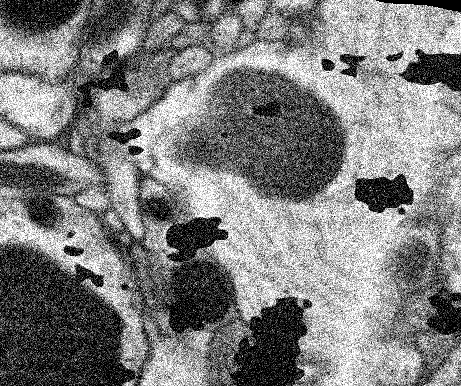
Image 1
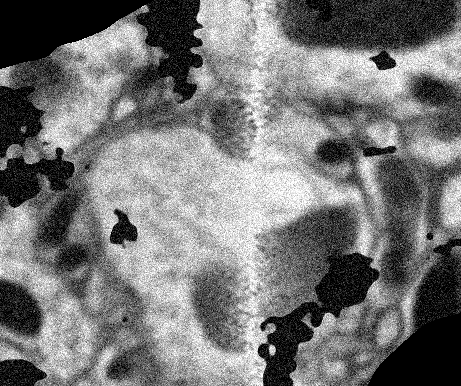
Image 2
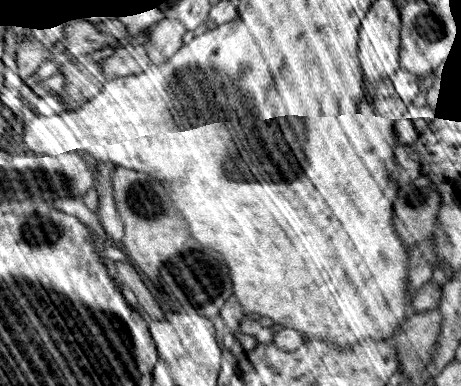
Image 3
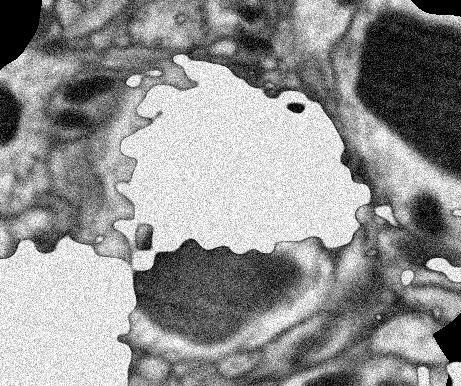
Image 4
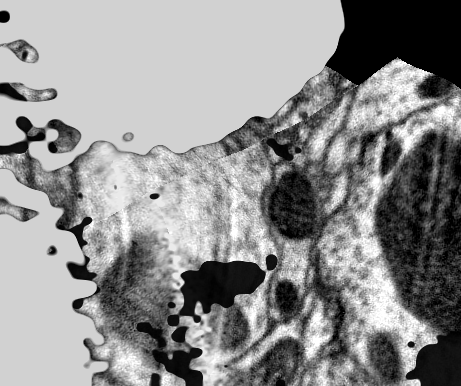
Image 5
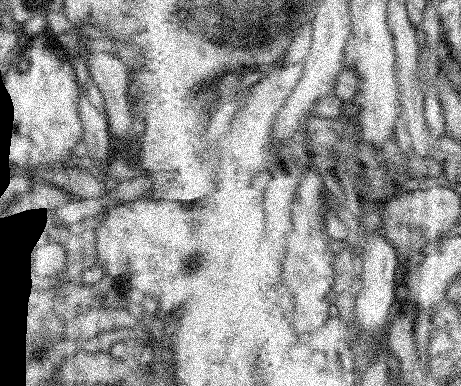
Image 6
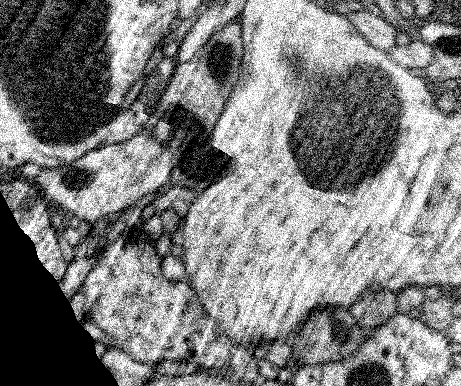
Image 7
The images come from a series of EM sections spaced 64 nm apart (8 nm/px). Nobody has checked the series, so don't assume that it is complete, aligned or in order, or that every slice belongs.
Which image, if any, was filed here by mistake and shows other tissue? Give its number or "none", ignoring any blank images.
6

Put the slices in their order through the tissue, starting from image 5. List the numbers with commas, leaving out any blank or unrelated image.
5, 2, 4, 1, 7, 3

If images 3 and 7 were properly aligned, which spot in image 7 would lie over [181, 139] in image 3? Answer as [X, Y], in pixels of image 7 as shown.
[296, 67]

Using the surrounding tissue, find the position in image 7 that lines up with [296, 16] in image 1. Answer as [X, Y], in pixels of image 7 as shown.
[459, 101]

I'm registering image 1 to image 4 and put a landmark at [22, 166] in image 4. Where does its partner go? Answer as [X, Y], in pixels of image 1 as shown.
[460, 176]

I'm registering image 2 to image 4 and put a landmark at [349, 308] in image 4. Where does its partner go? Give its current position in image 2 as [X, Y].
[402, 208]

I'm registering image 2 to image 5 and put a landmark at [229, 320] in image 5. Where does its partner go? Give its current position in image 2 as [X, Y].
[333, 221]

